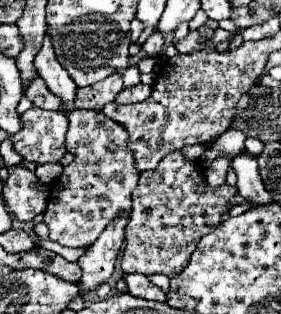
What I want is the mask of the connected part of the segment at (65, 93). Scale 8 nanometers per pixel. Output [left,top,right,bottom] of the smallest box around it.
[35,37,77,113]

